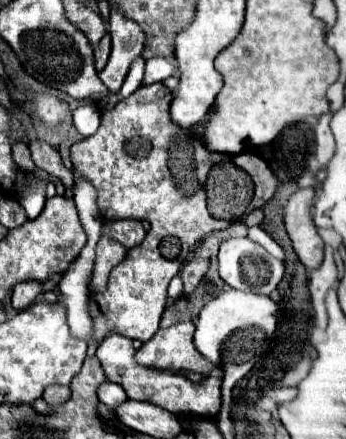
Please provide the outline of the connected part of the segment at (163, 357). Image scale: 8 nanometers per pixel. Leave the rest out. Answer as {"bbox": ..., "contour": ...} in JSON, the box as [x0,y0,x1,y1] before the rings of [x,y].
{"bbox":[136,322,214,376],"contour":[[[178,322],[166,330],[158,330],[136,352],[142,366],[158,370],[192,370],[208,376],[214,366],[192,346],[194,322]]]}

